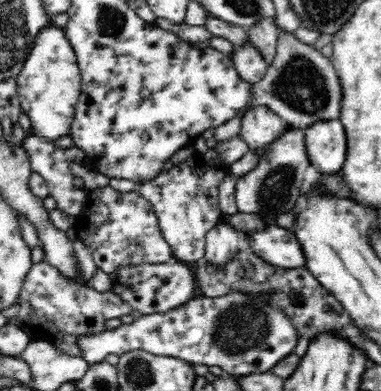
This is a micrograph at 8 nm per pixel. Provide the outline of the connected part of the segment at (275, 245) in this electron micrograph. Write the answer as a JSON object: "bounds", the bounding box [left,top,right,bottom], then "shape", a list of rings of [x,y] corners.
{"bounds":[247,225,305,269],"shape":[[[269,225],[250,231],[247,242],[253,253],[272,266],[283,269],[305,267],[301,245],[291,229]]]}

